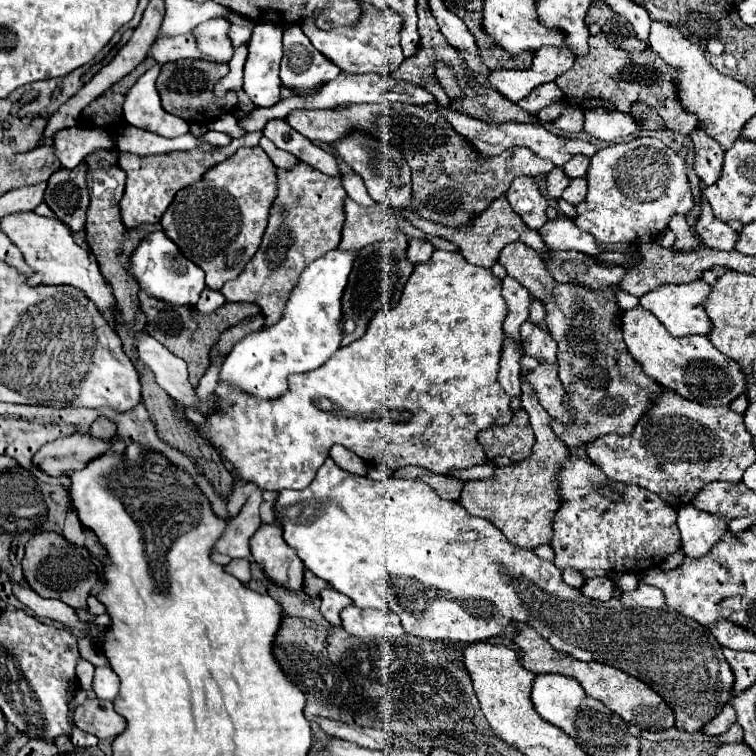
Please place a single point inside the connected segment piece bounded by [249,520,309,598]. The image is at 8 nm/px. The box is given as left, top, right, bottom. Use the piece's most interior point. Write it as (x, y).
(280, 562)

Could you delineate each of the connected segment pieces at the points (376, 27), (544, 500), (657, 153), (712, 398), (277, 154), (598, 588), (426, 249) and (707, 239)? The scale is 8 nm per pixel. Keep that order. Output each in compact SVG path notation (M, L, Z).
M359 2L361 8L361 18L353 26L339 26L329 32L315 28L314 13L311 18L305 18L301 21L301 30L305 36L311 40L311 44L333 64L339 66L341 74L381 74L387 76L393 70L401 66L405 60L403 50L399 46L399 32L403 26L403 20L397 12L393 10L381 10L375 4Z
M527 370L519 372L521 390L523 390L521 406L527 410L531 428L533 428L535 438L537 438L537 442L533 446L533 454L527 460L497 468L495 476L491 476L491 478L465 482L463 490L461 490L459 504L471 516L479 516L479 518L485 518L485 520L493 522L505 534L505 538L511 544L527 548L527 550L533 550L535 546L545 544L545 542L549 544L549 540L551 540L551 532L553 532L551 520L553 520L553 514L555 514L557 504L559 504L555 474L559 470L559 460L563 460L569 454L569 450L553 434L553 430L549 426L551 416L537 402L531 384L523 380L527 374L529 374Z
M641 136L641 138L633 138L629 142L611 144L603 150L599 150L591 158L591 166L587 170L585 180L587 180L589 192L587 192L587 200L577 206L579 216L577 216L575 224L581 230L593 234L597 244L601 244L601 246L611 246L617 242L643 246L647 242L655 242L657 236L661 234L661 230L667 228L667 224L675 212L687 214L695 204L691 188L689 188L689 180L687 180L685 162L655 136L651 136L651 138Z
M643 306L625 312L621 322L623 338L629 352L641 364L643 372L655 382L659 382L663 388L669 388L683 398L705 406L729 406L735 396L745 392L743 372L739 372L737 364L725 358L705 336L689 334L675 338Z
M265 136L261 138L261 142L259 142L259 146L267 152L267 156L271 158L271 162L277 166L277 168L283 168L283 170L293 170L295 166L297 166L297 160L295 160L295 156L291 156L291 154L287 154L287 152L283 152L283 150L279 150L271 140L267 140Z
M597 576L597 578L589 578L585 582L585 586L581 588L581 592L587 598L595 598L595 600L609 600L615 592L615 584L611 578L607 576Z
M413 238L409 240L409 248L407 248L407 258L409 262L413 264L419 264L419 262L427 262L433 254L435 246L427 240L421 240L421 238Z
M701 196L701 214L695 222L695 234L701 238L701 244L715 250L733 250L735 240L739 238L735 230L731 230L725 222L715 218L709 202L703 196Z

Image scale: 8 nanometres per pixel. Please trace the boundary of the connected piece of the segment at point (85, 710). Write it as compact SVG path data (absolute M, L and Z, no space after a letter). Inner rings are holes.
M87 700L83 706L79 706L73 714L73 722L83 732L95 734L99 740L103 738L115 738L115 734L123 732L125 720L115 712L113 702L109 700Z

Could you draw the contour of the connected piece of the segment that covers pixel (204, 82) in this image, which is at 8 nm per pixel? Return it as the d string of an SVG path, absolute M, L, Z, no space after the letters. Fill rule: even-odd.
M177 60L177 62L169 62L169 64L163 64L161 66L161 74L157 78L157 92L161 95L161 103L163 108L171 114L177 114L181 118L193 118L195 114L205 114L205 116L211 116L211 114L223 114L223 110L219 108L237 108L237 96L231 94L231 96L225 96L225 98L215 98L213 96L213 88L215 84L229 72L229 66L227 64L217 64L217 62L205 62L205 60ZM175 92L179 96L191 96L189 100L189 108L191 110L178 110L179 108L185 108L183 104L175 104ZM205 92L209 92L211 96L205 96ZM213 106L213 108L209 108ZM197 108L207 108L207 110L197 110Z

